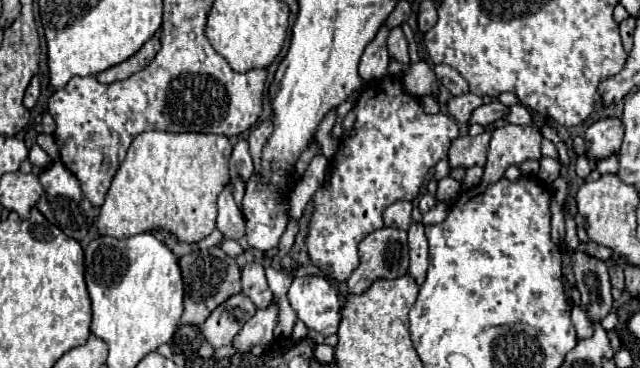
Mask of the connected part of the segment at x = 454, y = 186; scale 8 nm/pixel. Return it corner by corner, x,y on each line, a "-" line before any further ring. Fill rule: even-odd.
445,177
439,181
439,187
437,187
437,199
439,201
447,201
451,197
457,197
461,191
461,183
455,181
453,177

